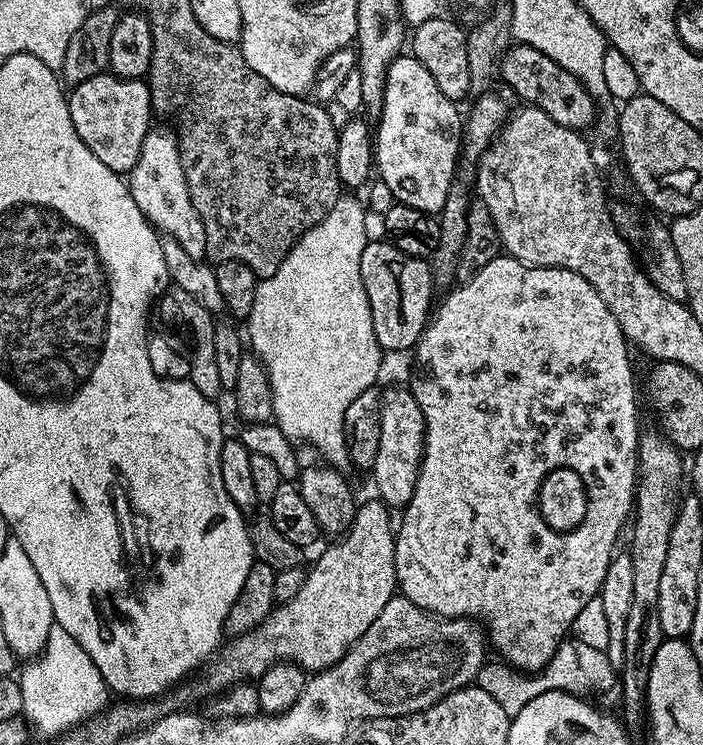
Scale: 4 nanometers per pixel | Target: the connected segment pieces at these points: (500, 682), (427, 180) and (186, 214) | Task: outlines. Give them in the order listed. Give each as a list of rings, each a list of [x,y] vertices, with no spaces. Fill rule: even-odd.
[[[575,638],[565,639],[556,648],[554,658],[541,672],[525,674],[519,670],[513,670],[503,662],[485,663],[484,669],[476,675],[475,687],[486,690],[502,710],[506,710],[508,717],[514,717],[526,702],[534,702],[538,694],[547,692],[569,692],[572,696],[589,698],[588,696],[600,696],[603,692],[608,692],[617,687],[618,668],[610,662],[607,652],[594,650]]]
[[[401,54],[389,66],[382,114],[374,124],[374,168],[379,180],[390,186],[390,194],[394,194],[397,202],[433,214],[444,209],[454,182],[456,159],[459,161],[462,156],[462,112],[456,108],[459,108],[457,101],[446,98],[442,90],[438,90],[426,66],[422,66],[415,56]]]
[[[149,127],[142,142],[138,162],[127,177],[128,191],[131,192],[138,210],[147,218],[148,223],[157,233],[167,239],[176,240],[186,254],[195,260],[206,257],[206,226],[190,202],[190,190],[186,186],[186,174],[180,161],[180,145],[175,131],[167,132],[164,128]]]

